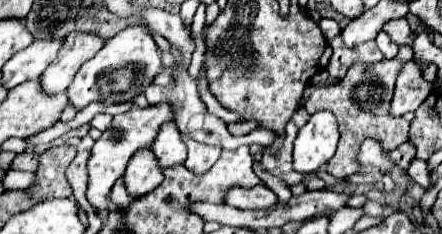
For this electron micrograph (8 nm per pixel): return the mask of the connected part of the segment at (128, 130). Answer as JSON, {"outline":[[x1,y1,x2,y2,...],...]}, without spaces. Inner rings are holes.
{"outline":[[162,101,158,105,150,105,146,109,132,107,130,111,122,113,122,115,116,115,112,119,110,129,106,129,102,133,102,137,94,143,90,159,88,159,88,189,86,189,86,199,94,207,94,211,98,211,98,213,108,211,108,207,110,207,108,205,110,189,124,175,126,165,132,159,132,155,136,151,140,151,140,149,150,149,154,139,156,139,156,135,158,135,158,131,160,131,160,127,162,127,162,123,168,123,168,121,174,121,174,113,172,113,170,103,166,103,166,101]]}

